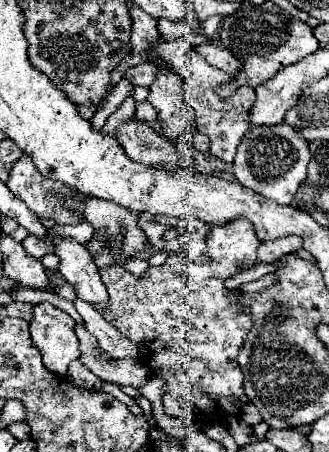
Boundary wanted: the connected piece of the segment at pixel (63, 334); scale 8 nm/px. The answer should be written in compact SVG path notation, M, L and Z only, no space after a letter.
M40 303L34 307L30 335L42 353L44 367L54 375L62 377L68 371L68 365L80 355L74 319L50 303Z

